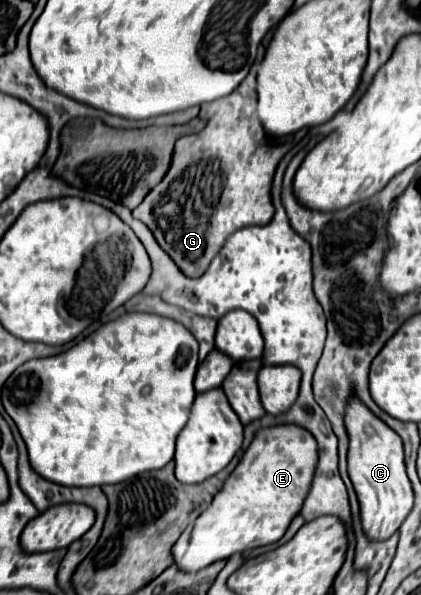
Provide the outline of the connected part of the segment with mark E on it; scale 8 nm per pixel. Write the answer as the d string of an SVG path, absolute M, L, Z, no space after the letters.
M299 426L259 430L237 468L225 480L211 506L181 534L173 546L173 564L187 574L245 550L277 542L301 510L317 466L317 442Z

